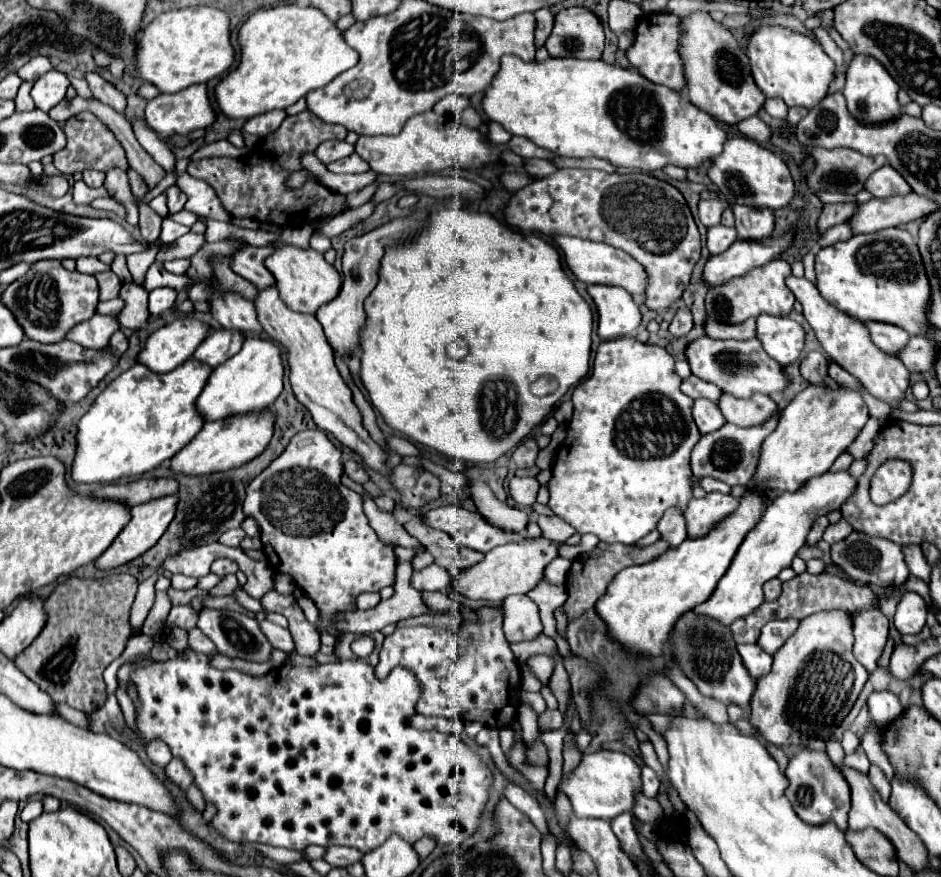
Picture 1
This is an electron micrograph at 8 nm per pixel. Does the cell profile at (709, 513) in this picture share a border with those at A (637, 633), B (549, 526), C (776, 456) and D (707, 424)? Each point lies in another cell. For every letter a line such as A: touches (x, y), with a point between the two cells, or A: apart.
A: touches (715, 523)
B: apart
C: apart
D: apart

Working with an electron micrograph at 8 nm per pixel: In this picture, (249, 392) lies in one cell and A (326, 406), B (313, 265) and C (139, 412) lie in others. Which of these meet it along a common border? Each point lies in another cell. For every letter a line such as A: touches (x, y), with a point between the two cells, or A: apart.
A: touches (275, 341)
B: apart
C: touches (200, 394)

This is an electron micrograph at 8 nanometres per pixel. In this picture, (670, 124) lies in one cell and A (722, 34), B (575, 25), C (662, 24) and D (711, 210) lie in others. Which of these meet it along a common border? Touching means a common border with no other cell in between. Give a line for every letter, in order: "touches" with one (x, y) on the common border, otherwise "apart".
A: touches (701, 109)
B: touches (574, 57)
C: touches (655, 83)
D: apart

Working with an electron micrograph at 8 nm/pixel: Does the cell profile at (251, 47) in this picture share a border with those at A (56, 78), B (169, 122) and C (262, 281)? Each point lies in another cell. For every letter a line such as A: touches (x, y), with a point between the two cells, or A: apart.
A: apart
B: touches (213, 103)
C: apart

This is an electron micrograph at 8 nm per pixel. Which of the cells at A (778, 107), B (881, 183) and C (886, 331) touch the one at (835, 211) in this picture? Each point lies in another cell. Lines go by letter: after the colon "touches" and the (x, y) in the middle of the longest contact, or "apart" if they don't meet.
A: apart
B: apart
C: apart

